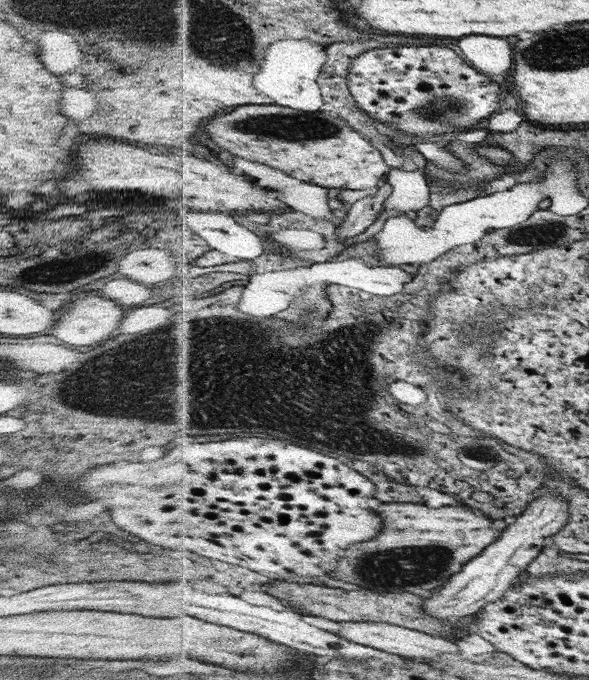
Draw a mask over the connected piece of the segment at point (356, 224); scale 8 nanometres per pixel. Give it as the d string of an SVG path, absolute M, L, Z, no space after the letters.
M390 176L383 181L383 186L378 187L378 192L360 200L355 209L350 210L349 216L337 231L338 239L342 243L351 240L354 236L364 234L382 214L386 208L386 201L394 192L394 185Z

